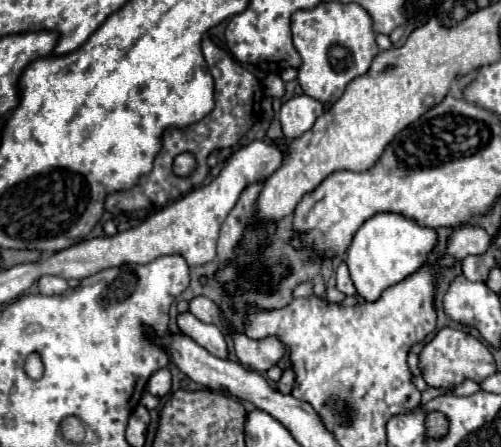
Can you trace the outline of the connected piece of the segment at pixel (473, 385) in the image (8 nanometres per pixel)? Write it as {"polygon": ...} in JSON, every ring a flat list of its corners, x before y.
{"polygon":[[465,380,465,382,461,382,459,386,449,388,449,390,447,390,447,394,455,394,455,396,469,396,469,394,473,394,473,392,477,392,477,390,479,390,479,384,477,384,477,382,473,382,473,380]]}

